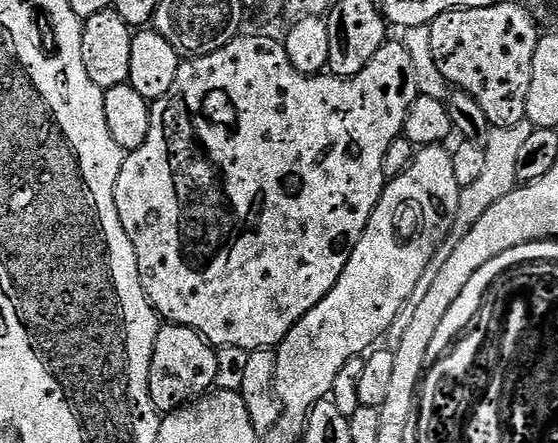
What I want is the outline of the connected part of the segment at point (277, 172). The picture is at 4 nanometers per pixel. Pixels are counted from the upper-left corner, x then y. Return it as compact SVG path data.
M240 35L209 55L184 60L166 97L150 102L149 135L145 135L145 143L141 143L141 147L130 150L124 156L115 188L121 227L125 227L129 243L133 243L143 290L160 318L164 322L184 325L197 331L210 345L216 347L241 347L248 351L274 350L287 338L291 328L306 313L313 311L313 307L317 307L317 303L321 303L329 291L333 291L337 279L341 279L341 271L345 271L349 255L353 255L381 199L383 186L389 180L388 174L383 174L383 168L387 165L387 152L395 140L403 137L407 112L419 96L413 55L409 55L399 39L387 40L381 51L369 59L369 67L365 67L365 71L356 77L308 75L297 71L297 67L289 63L286 44L282 40L274 41L271 37Z

